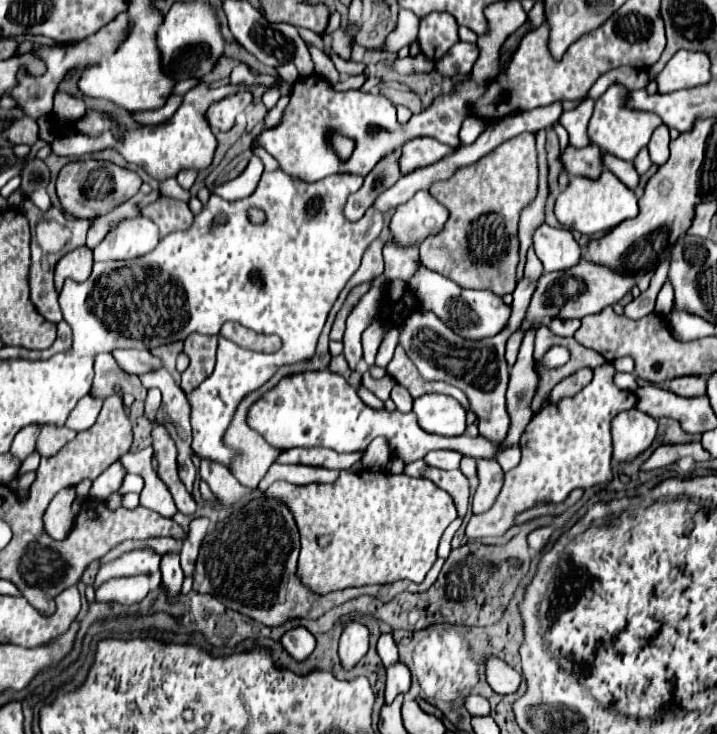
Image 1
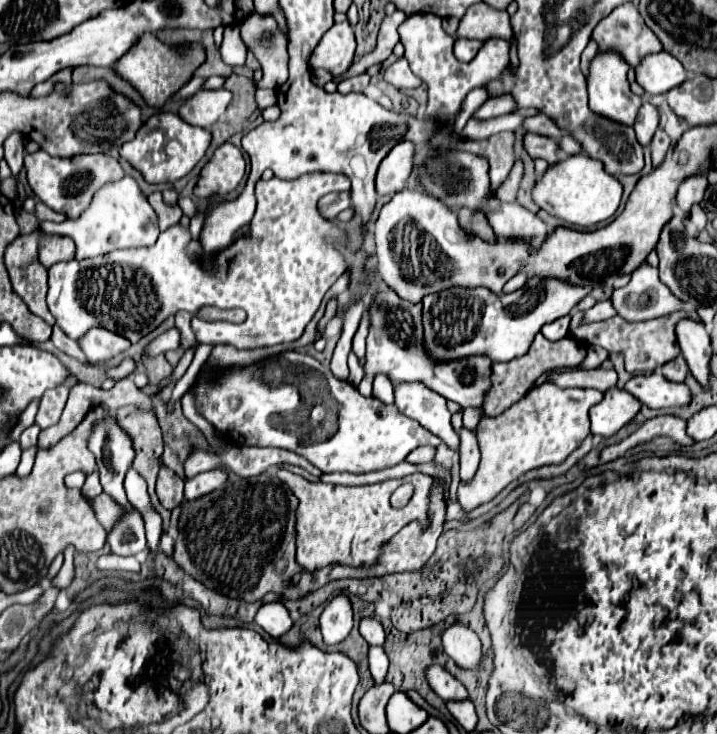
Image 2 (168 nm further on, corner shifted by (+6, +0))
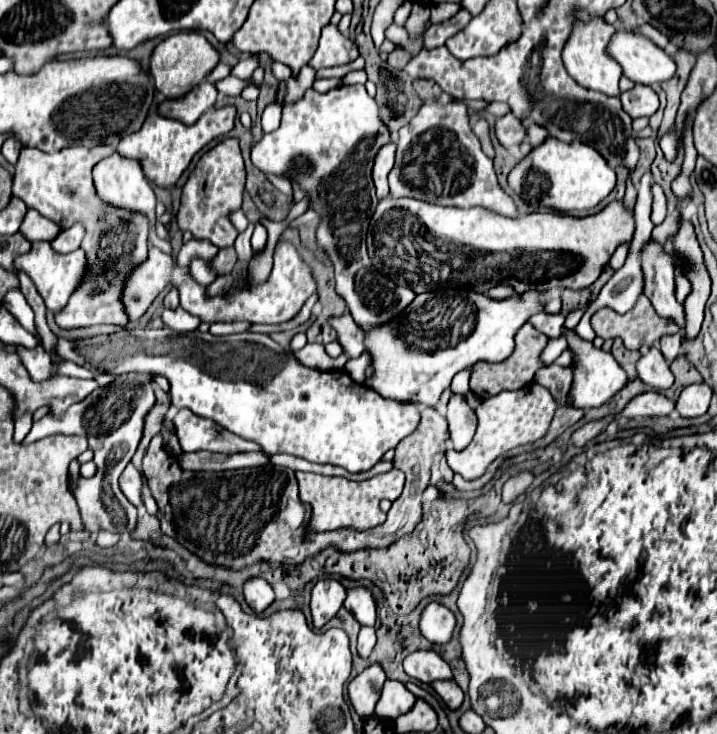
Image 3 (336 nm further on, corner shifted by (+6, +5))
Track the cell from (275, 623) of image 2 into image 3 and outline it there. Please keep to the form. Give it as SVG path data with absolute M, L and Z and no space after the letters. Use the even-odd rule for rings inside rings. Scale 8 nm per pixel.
M256 576L256 578L248 578L244 582L244 598L250 608L254 608L256 612L262 612L266 606L272 604L274 592L264 578Z

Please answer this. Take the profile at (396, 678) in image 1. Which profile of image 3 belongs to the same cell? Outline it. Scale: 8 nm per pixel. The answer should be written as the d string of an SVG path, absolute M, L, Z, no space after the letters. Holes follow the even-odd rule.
M362 626L360 632L358 632L358 646L356 646L358 654L362 658L368 658L370 652L372 652L372 648L374 648L374 644L376 644L376 632L374 632L374 628Z

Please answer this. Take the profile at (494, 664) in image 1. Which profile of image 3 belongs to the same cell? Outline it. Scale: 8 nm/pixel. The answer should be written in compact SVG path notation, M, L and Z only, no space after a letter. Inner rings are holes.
M430 602L428 606L424 606L420 614L418 628L420 628L420 634L432 644L444 644L452 636L454 622L456 622L454 614L446 606L438 602Z

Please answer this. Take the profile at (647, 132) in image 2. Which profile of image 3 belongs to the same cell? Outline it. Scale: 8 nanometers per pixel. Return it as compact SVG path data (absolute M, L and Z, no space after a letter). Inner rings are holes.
M636 84L632 90L620 94L622 108L632 116L652 116L658 110L658 96L650 86Z

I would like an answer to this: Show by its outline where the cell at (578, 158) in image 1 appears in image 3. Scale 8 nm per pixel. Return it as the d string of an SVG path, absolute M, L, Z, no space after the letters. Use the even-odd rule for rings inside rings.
M504 114L504 116L496 118L494 134L504 148L510 148L510 146L518 146L524 140L526 130L524 130L524 124L516 116Z

